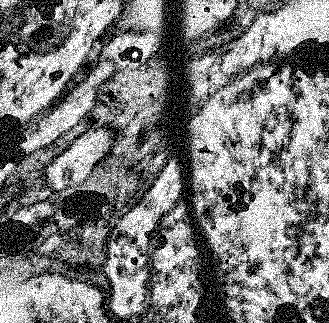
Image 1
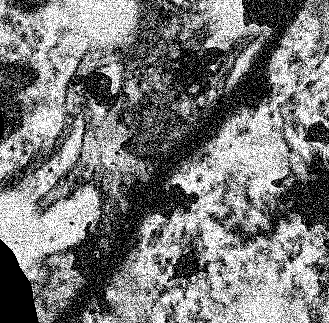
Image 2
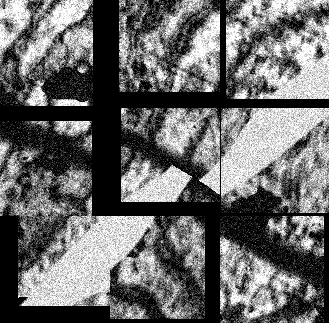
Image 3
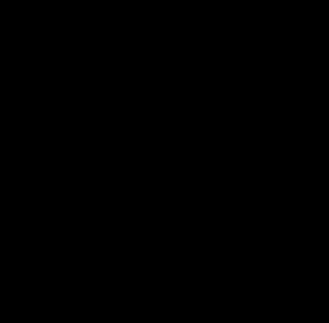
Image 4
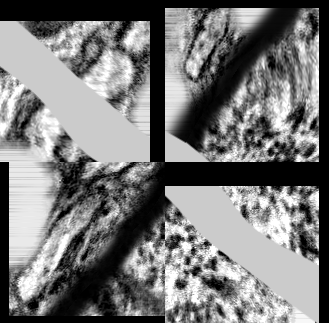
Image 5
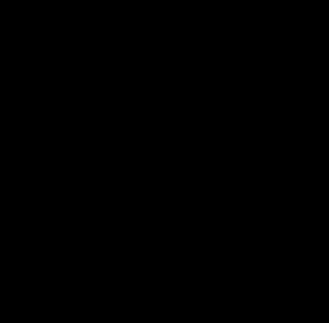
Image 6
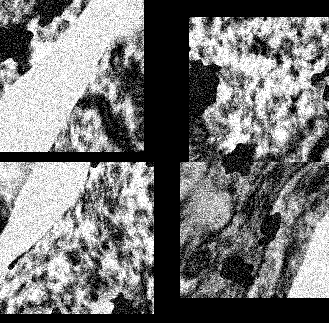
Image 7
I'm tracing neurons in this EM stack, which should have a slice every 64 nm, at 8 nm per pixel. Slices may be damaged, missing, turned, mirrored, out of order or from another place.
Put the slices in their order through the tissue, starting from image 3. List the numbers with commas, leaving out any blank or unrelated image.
3, 7, 5, 1, 2

